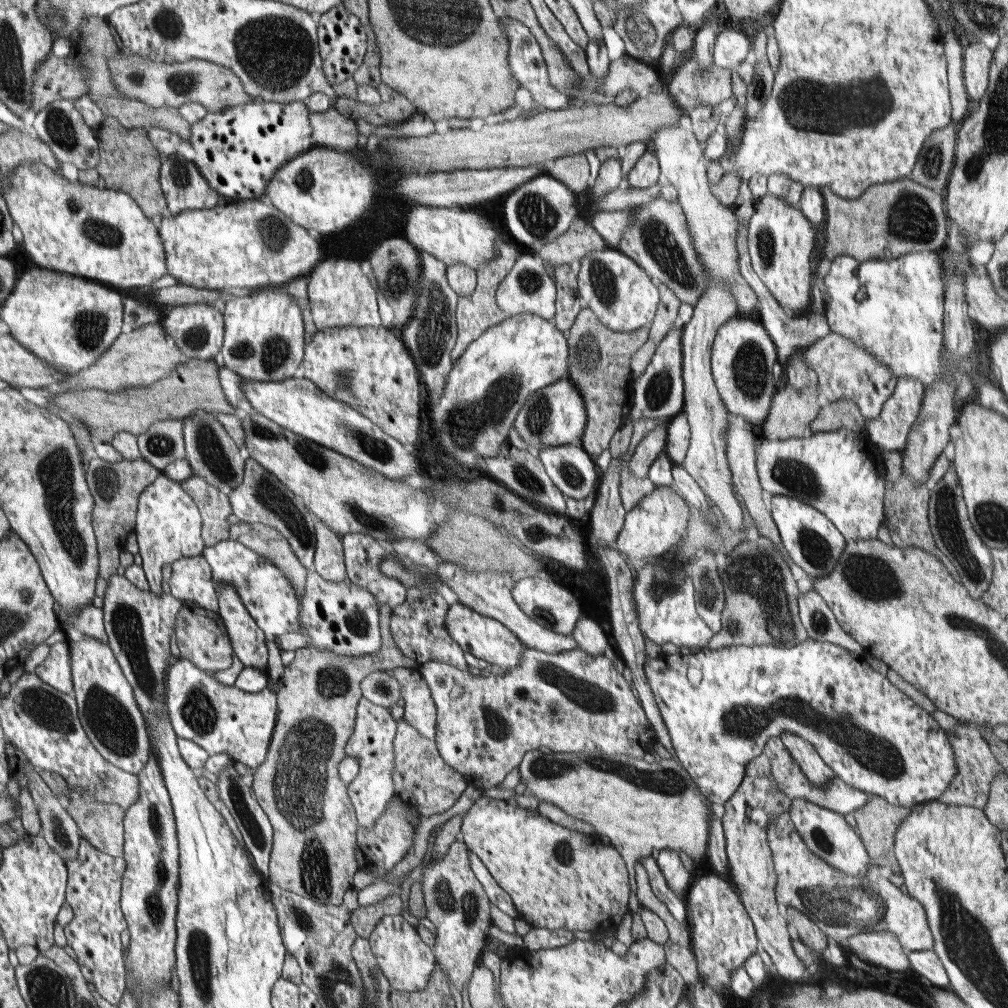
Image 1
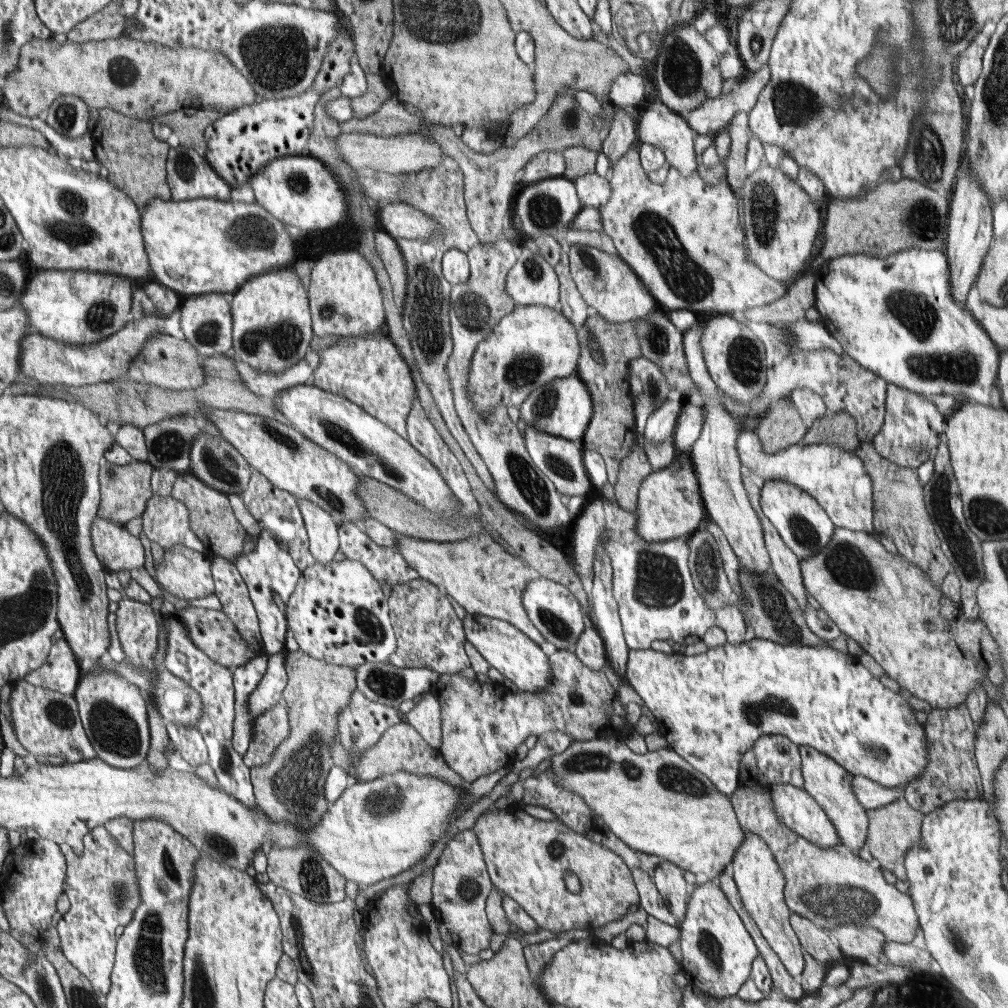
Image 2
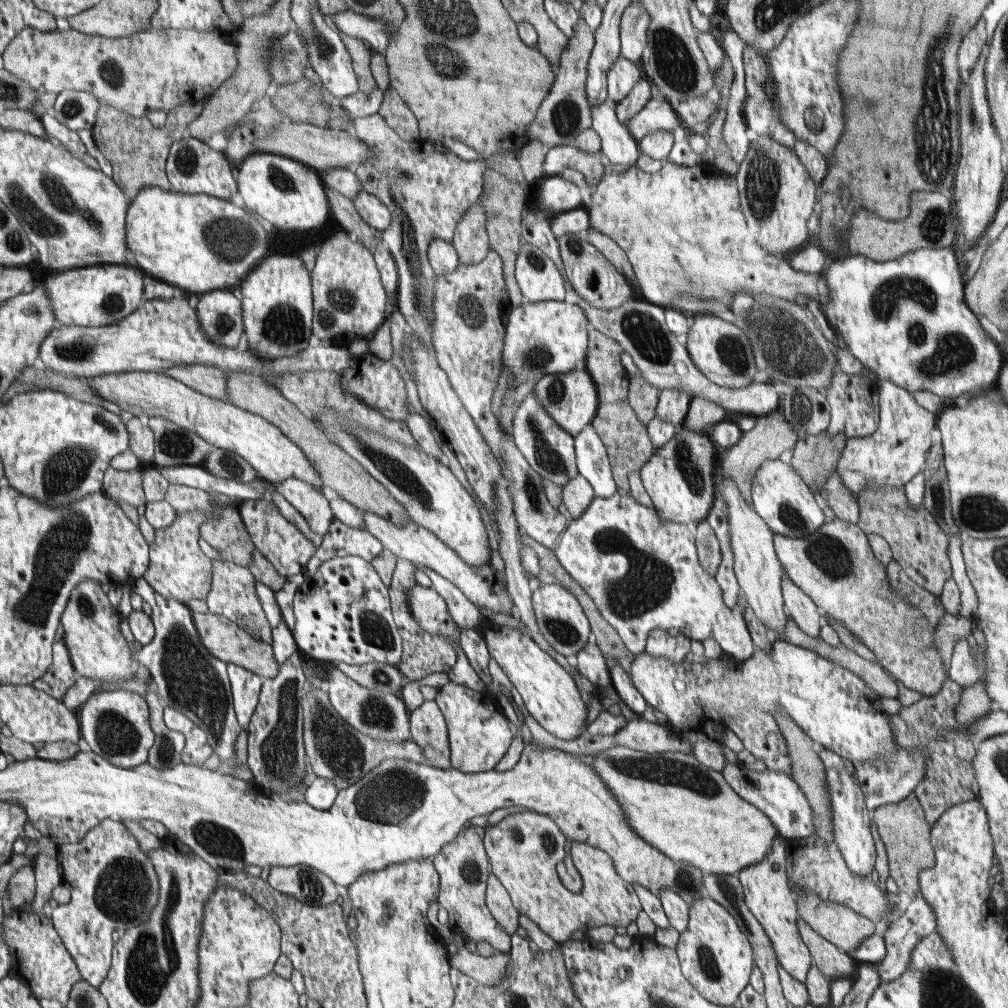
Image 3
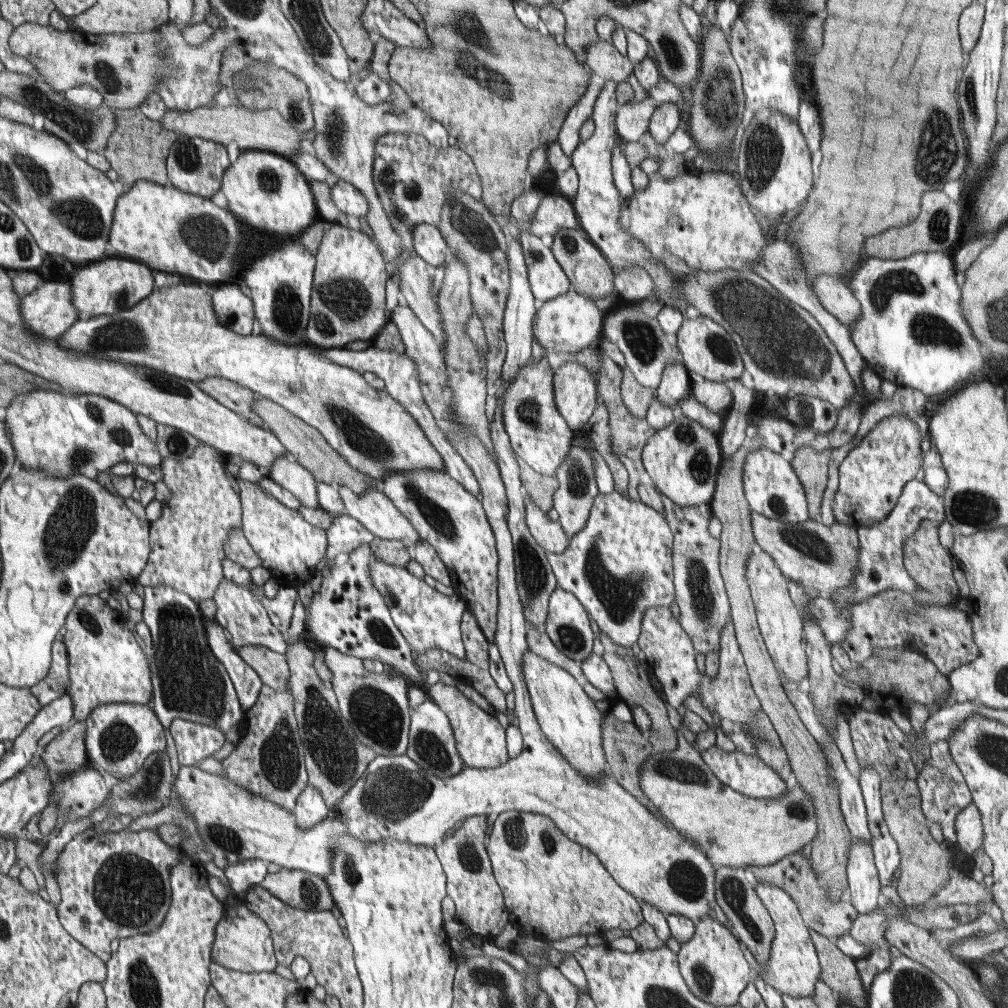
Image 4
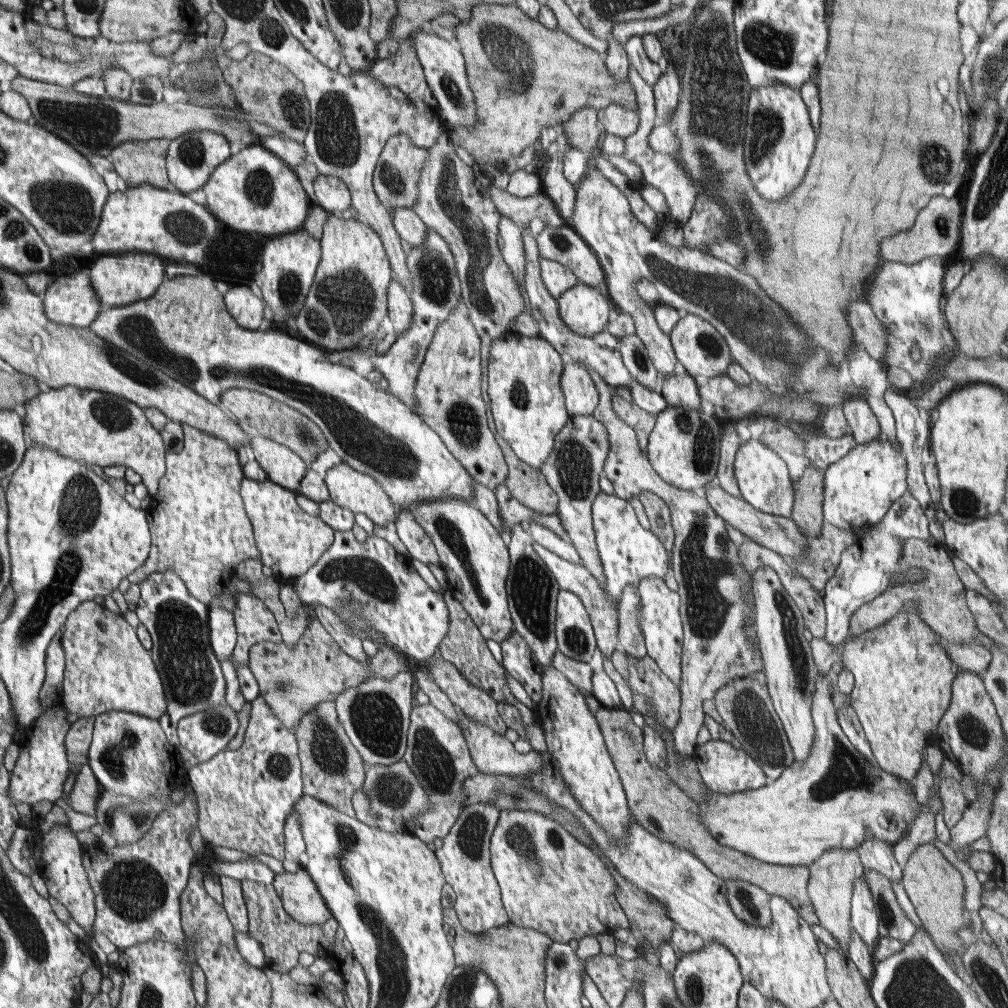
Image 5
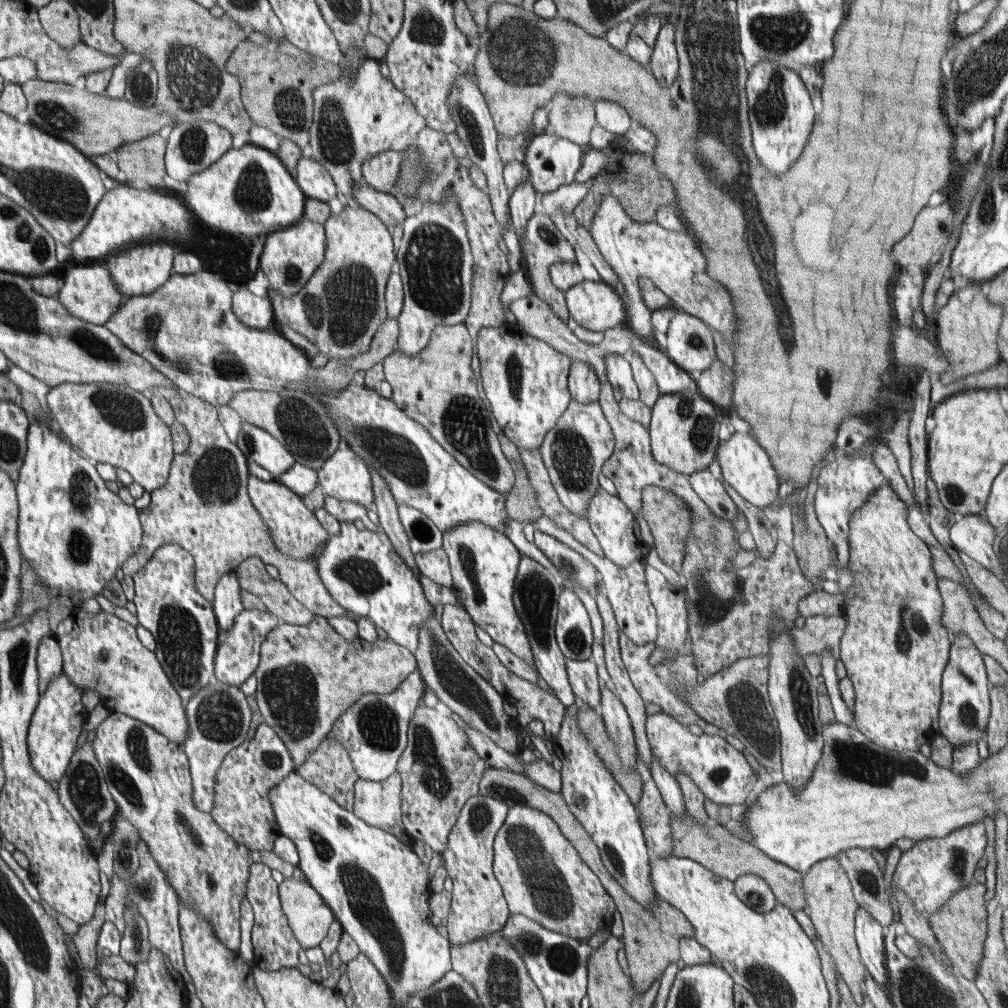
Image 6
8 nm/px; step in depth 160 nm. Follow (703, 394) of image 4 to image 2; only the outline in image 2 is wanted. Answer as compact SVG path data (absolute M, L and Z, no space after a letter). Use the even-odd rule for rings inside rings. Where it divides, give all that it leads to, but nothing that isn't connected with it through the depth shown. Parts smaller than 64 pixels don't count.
M686 401L676 421L672 441L676 452L689 453L700 436L704 414L698 402Z

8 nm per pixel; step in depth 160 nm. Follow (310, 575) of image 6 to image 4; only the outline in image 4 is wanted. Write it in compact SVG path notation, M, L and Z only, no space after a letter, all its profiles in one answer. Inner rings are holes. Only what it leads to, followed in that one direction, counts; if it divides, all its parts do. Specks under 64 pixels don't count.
M202 442L194 454L184 460L164 459L160 466L164 471L164 484L171 490L171 499L165 500L163 516L151 525L151 558L136 580L138 589L144 586L167 584L179 589L197 603L213 598L219 584L225 578L222 561L226 559L223 544L232 529L241 529L243 523L242 500L235 479L227 472L227 455Z

